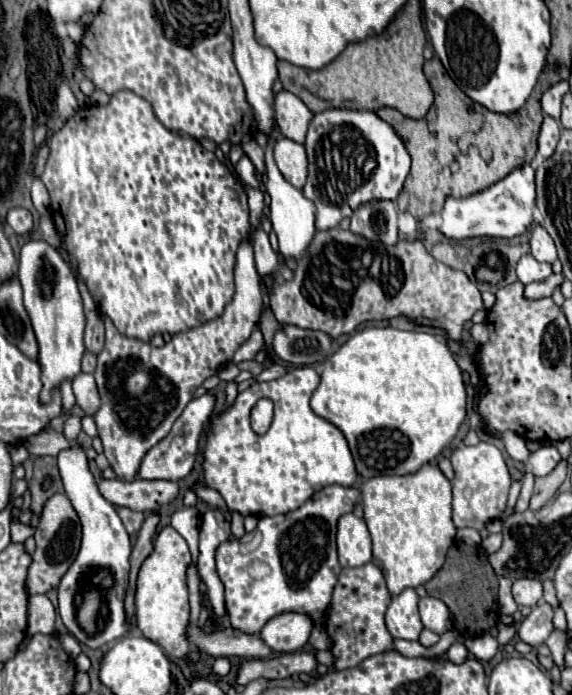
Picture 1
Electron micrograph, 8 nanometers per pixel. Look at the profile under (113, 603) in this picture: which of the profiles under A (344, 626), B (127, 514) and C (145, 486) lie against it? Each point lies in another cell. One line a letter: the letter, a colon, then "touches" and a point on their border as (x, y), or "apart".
A: apart
B: touches (122, 523)
C: touches (104, 497)

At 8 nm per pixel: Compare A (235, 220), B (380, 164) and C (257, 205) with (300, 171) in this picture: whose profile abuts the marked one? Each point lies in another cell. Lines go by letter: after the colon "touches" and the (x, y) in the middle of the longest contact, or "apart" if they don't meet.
A: apart
B: touches (307, 165)
C: apart

